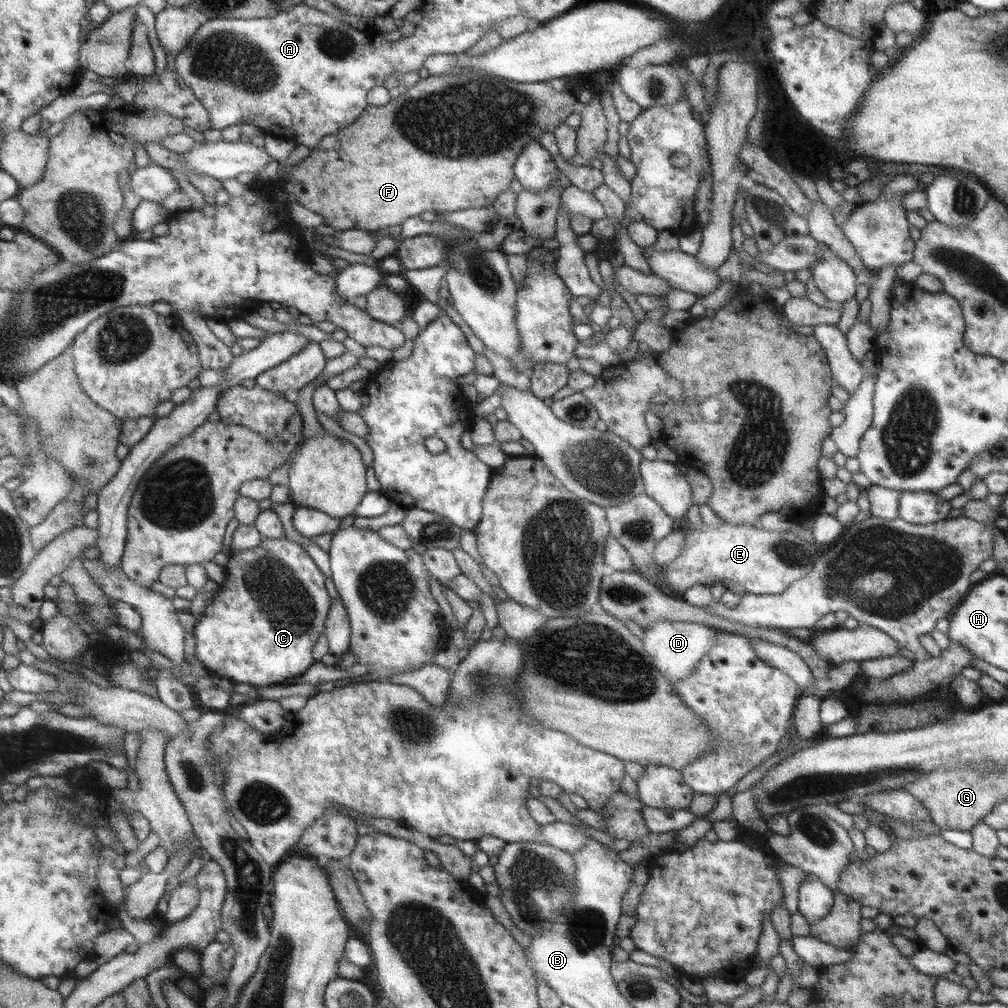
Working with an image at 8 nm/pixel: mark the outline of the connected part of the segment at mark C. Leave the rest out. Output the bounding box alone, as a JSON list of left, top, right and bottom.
[193,537,331,688]

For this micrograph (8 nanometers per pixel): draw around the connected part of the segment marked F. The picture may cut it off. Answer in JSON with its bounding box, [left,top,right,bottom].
[283,70,578,234]

